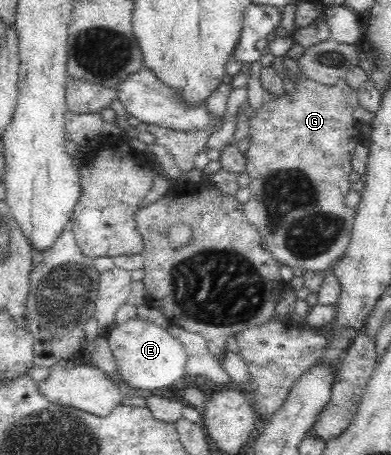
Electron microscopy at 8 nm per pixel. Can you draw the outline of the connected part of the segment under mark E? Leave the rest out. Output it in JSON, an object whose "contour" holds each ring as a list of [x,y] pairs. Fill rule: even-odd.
{"contour":[[[134,318],[112,325],[105,335],[115,355],[119,375],[116,379],[124,388],[141,388],[157,393],[159,390],[175,388],[184,379],[187,351],[176,336],[171,335],[165,322],[154,323],[149,319]]]}

